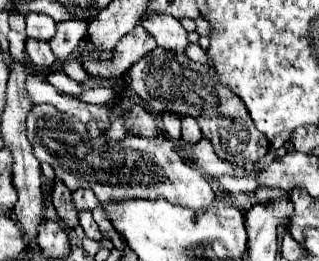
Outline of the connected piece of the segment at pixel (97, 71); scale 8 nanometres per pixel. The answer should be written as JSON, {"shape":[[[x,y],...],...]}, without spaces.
{"shape":[[[138,21],[138,25],[126,37],[122,37],[122,41],[116,45],[112,59],[108,59],[104,63],[84,61],[82,65],[90,75],[120,77],[130,69],[132,63],[136,63],[140,57],[144,57],[146,53],[150,53],[156,47],[154,37],[150,37],[150,33],[146,33],[146,29],[142,29],[142,21]]]}

